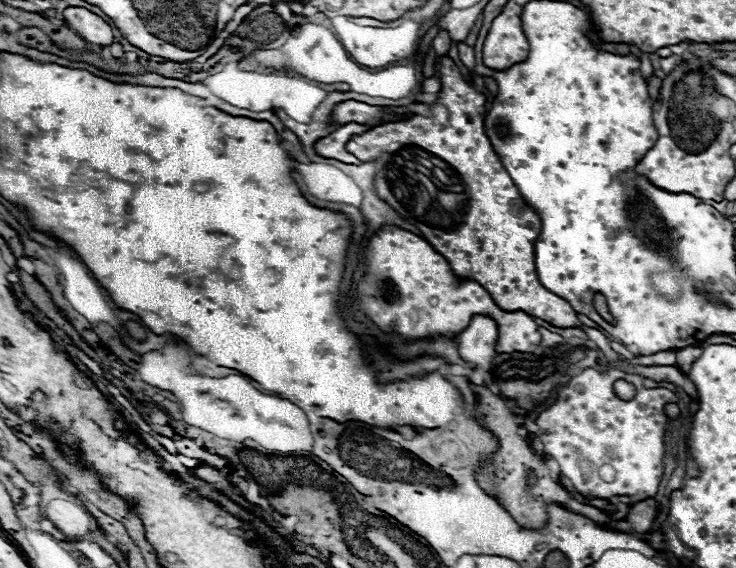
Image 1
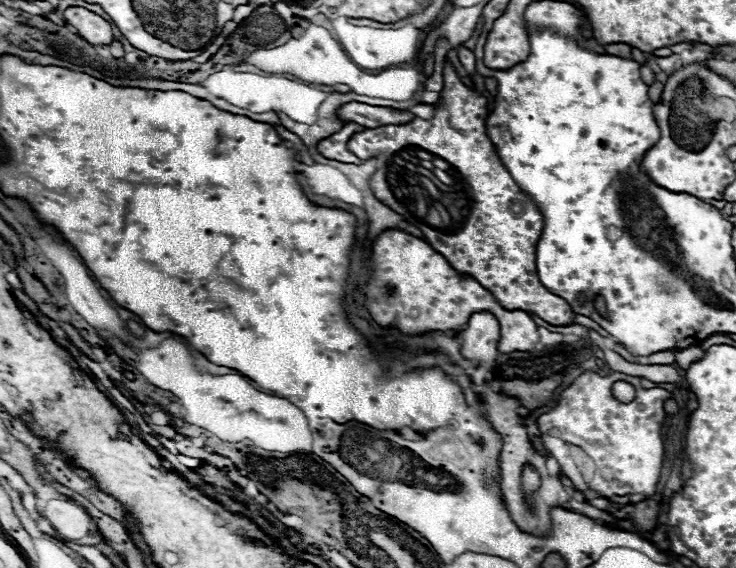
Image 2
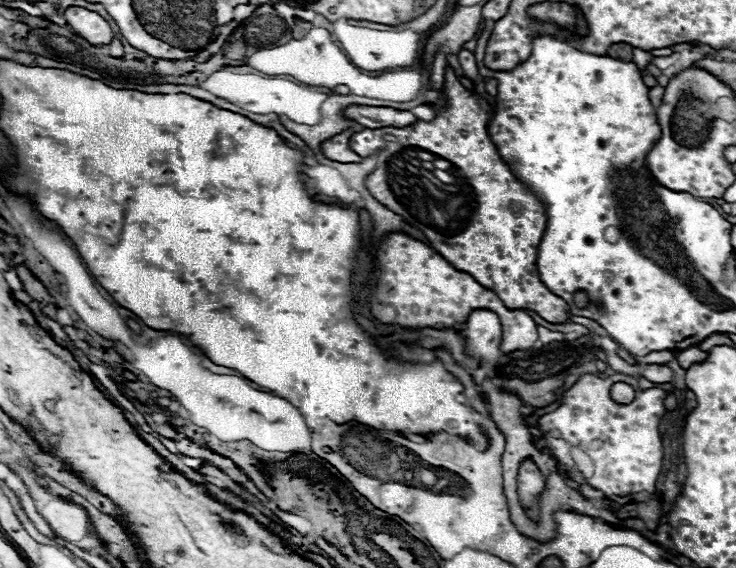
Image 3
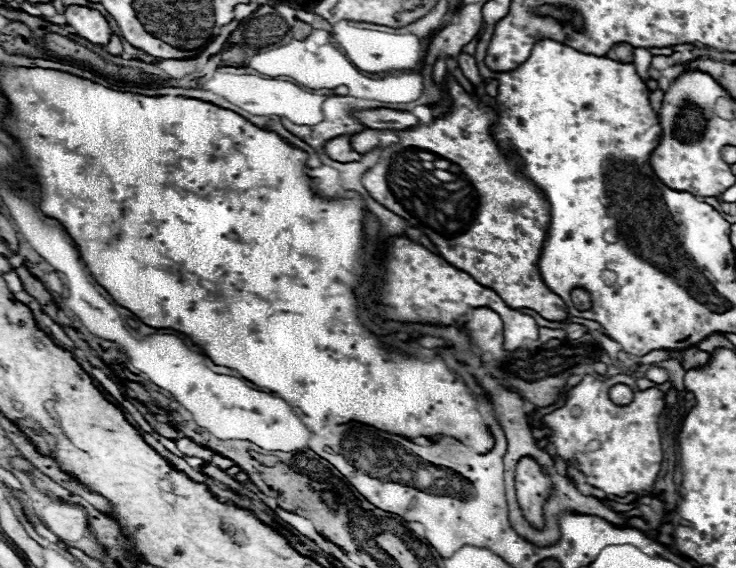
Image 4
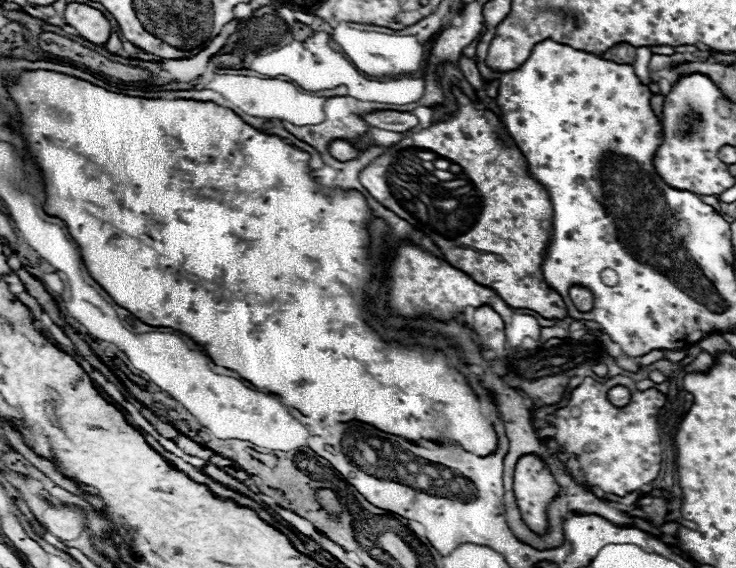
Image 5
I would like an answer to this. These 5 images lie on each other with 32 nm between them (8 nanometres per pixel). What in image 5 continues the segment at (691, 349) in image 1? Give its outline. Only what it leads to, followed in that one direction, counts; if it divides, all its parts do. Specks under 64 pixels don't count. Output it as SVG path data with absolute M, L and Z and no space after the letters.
M700 352L690 364L684 366L684 372L700 372L708 370L708 366L712 366L712 356L708 352Z

